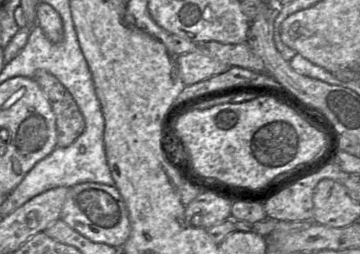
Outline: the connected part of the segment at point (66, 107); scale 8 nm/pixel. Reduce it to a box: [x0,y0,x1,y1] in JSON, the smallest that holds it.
[33,70,85,147]

